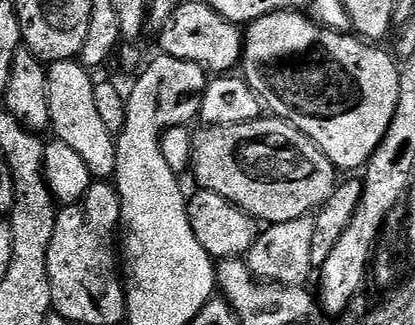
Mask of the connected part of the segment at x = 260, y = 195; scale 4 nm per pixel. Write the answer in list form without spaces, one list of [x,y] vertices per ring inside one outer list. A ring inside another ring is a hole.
[[[260,118],[250,124],[213,124],[200,129],[194,133],[190,175],[195,175],[202,191],[221,194],[264,225],[310,216],[335,193],[335,165],[286,120]]]

